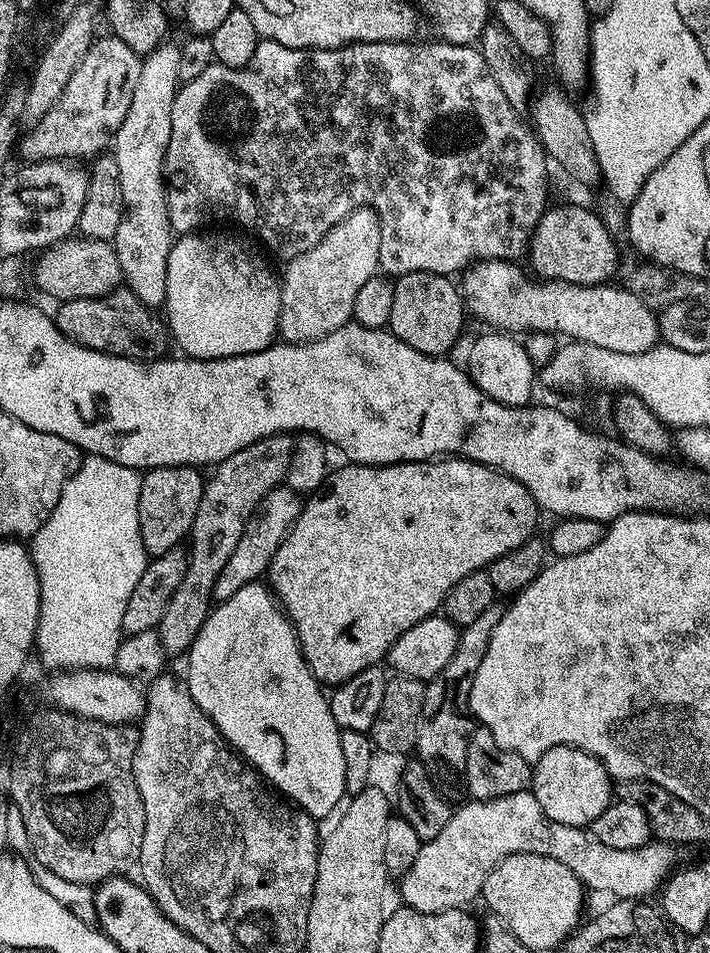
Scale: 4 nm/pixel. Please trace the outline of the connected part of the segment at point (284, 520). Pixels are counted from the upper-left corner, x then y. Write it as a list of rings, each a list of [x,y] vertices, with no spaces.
[[[287,486],[275,488],[270,494],[266,494],[266,498],[262,498],[250,522],[246,522],[246,530],[242,530],[242,539],[238,542],[238,547],[234,549],[234,554],[230,554],[226,566],[222,566],[222,574],[218,574],[214,582],[213,601],[219,602],[238,594],[242,586],[257,583],[267,573],[278,546],[282,546],[288,531],[300,517],[301,507],[301,497]]]

